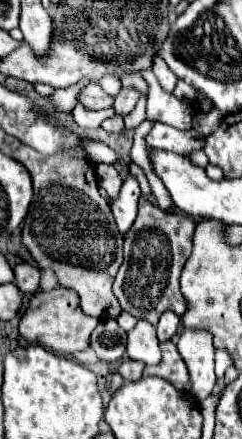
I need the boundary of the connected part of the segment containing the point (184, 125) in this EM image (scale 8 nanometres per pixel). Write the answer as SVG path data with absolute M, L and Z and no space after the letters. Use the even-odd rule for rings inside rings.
M143 71L145 81L149 83L149 95L147 95L147 119L163 121L171 127L179 130L192 128L191 109L189 103L179 101L175 95L165 93L153 75L153 71Z

